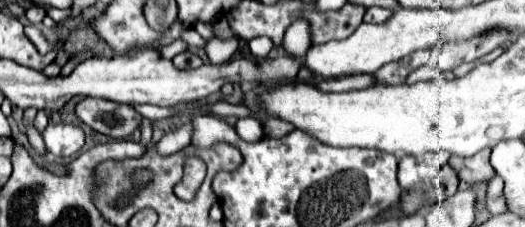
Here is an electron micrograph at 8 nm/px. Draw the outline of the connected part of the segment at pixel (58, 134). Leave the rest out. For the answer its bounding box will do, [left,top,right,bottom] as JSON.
[43,123,85,157]

